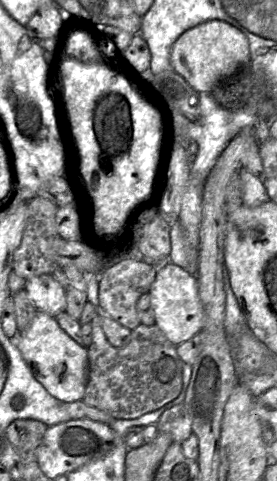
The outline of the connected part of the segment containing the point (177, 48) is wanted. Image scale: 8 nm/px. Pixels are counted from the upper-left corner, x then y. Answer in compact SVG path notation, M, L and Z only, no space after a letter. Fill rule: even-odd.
M209 20L188 29L175 41L170 52L175 70L197 92L210 92L250 62L246 35L236 26L221 20Z

